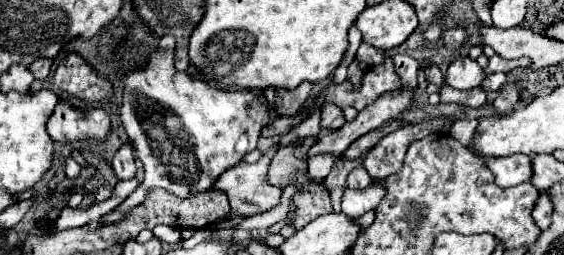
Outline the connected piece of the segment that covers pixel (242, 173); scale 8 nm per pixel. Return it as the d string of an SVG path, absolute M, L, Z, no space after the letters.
M279 140L261 156L259 162L255 162L255 164L241 162L241 166L233 166L233 170L229 168L229 170L225 170L225 172L217 178L217 182L213 184L213 188L225 192L227 198L229 198L229 202L231 202L231 208L233 208L231 216L225 218L225 220L221 220L221 222L217 224L219 230L231 230L231 228L233 228L235 224L239 224L243 218L253 216L253 214L267 212L267 210L271 210L271 208L275 208L275 206L279 204L279 200L281 200L281 190L275 188L275 186L271 186L269 180L267 180L267 170L269 170L269 164L271 164L271 160L273 160L273 156L275 156L275 152L277 152L277 146L279 146Z

